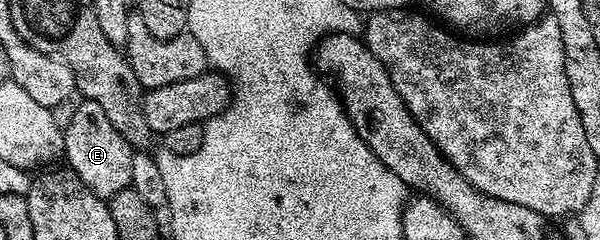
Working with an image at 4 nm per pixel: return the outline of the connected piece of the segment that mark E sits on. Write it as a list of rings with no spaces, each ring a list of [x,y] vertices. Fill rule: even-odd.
[[[86,100],[78,103],[73,120],[63,130],[63,154],[73,173],[104,200],[110,200],[114,194],[131,186],[133,147],[124,140],[121,132],[117,132],[117,128],[113,128],[101,104]]]

